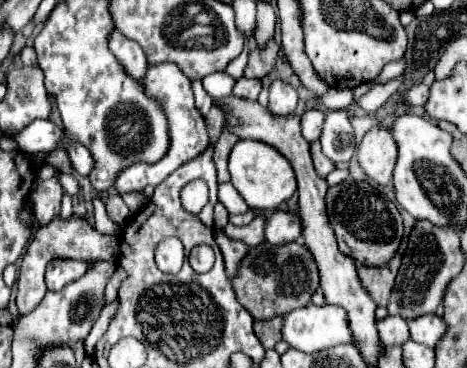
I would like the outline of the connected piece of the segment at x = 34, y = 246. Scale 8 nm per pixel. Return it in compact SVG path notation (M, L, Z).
M72 216L70 220L54 218L50 224L40 226L20 262L20 276L16 282L16 290L18 290L16 304L18 304L20 314L32 312L44 298L44 294L46 294L44 272L46 272L48 262L52 262L56 258L72 258L72 260L82 260L82 262L98 262L98 260L118 262L118 254L120 254L118 238L98 232L96 228L92 228L86 220L82 220L78 216Z

